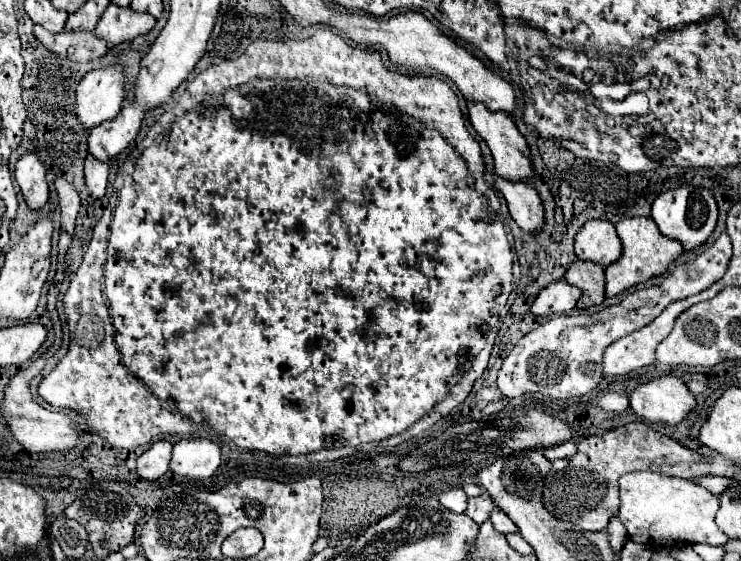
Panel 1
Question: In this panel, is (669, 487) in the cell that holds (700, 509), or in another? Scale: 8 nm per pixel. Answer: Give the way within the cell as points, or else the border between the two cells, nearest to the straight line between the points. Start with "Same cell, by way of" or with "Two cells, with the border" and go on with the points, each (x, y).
Same cell, by way of (684, 504)

